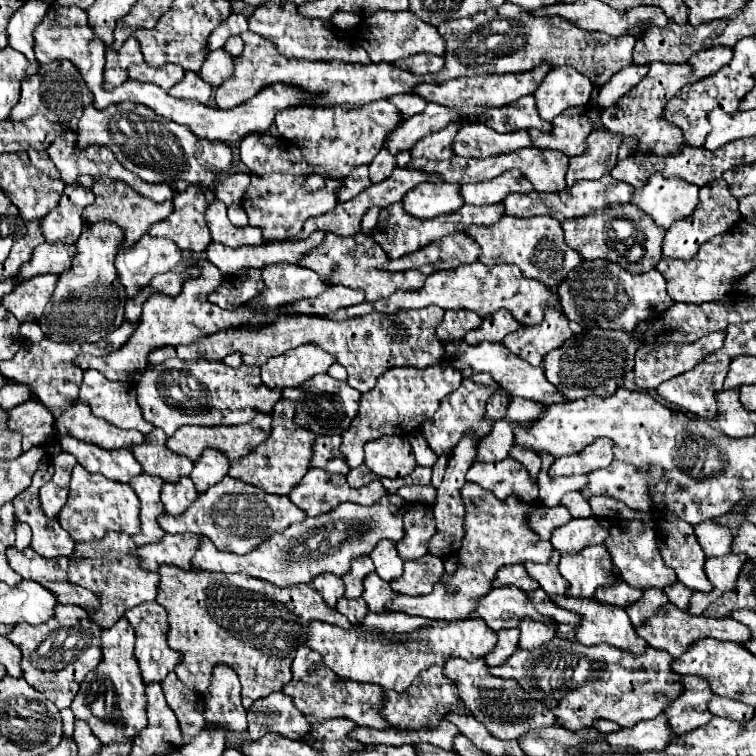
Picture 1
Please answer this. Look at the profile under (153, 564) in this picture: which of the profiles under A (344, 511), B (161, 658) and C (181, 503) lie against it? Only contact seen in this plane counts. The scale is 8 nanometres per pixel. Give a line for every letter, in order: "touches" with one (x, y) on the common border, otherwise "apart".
A: touches (195, 553)
B: apart
C: apart

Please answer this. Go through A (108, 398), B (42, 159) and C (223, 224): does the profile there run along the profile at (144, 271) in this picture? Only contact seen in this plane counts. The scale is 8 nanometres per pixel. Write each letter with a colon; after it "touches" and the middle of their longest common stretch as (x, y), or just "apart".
A: apart
B: apart
C: apart

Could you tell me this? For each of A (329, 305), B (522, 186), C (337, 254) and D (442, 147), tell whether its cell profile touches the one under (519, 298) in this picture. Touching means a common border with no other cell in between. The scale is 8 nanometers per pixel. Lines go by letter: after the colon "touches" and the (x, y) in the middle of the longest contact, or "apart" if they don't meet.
A: touches (345, 307)
B: apart
C: touches (401, 290)
D: apart

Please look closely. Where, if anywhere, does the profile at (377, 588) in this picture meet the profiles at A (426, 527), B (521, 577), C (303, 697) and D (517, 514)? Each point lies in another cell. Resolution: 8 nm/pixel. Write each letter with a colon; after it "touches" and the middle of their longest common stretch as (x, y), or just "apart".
A: apart
B: apart
C: apart
D: touches (391, 601)

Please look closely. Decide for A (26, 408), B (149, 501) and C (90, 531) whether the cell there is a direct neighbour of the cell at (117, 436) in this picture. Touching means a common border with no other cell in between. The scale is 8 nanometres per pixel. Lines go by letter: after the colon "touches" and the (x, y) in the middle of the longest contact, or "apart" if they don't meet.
A: touches (54, 425)
B: apart
C: apart

